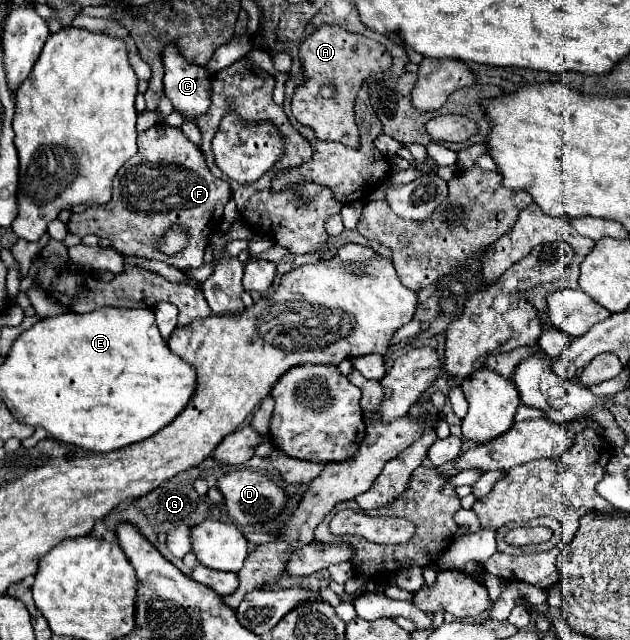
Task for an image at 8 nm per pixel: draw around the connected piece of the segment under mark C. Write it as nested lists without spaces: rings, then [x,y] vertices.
[[[176,47],[164,51],[164,93],[186,121],[196,123],[210,105],[210,75],[204,67],[188,63]]]

